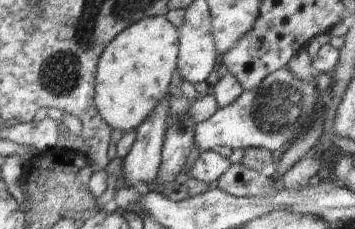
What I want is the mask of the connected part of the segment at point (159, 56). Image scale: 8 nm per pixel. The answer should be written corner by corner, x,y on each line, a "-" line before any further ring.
149,17
129,25
120,32
100,55
95,84
95,106
112,130
132,134
153,108
170,92
173,72
177,69
179,33
162,17

